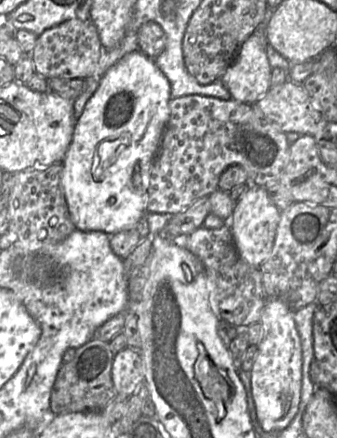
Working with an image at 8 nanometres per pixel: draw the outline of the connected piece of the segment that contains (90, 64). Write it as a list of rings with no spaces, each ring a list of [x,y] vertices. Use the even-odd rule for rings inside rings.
[[[71,19],[59,25],[46,29],[38,36],[35,47],[31,52],[35,73],[45,79],[86,79],[97,66],[103,53],[103,46],[91,19]]]

